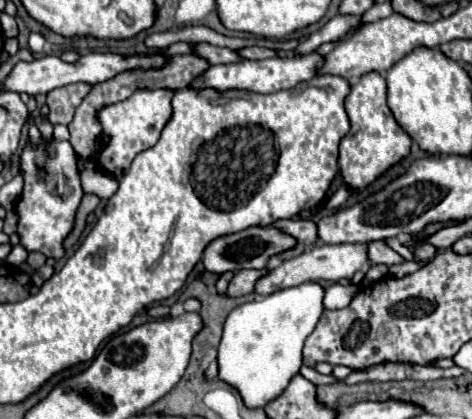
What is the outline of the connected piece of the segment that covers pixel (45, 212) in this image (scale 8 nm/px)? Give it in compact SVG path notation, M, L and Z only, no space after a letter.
M41 142L37 150L29 144L21 154L21 168L25 170L25 186L23 194L17 202L19 212L19 242L25 250L43 252L47 258L63 258L65 248L63 240L75 226L75 214L83 198L81 188L81 172L77 166L77 152L73 150L71 142Z

